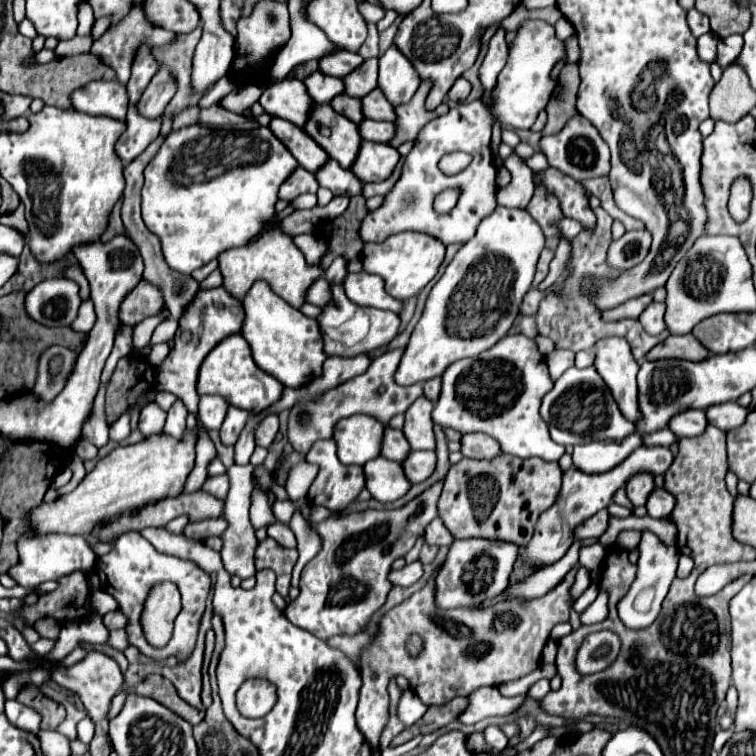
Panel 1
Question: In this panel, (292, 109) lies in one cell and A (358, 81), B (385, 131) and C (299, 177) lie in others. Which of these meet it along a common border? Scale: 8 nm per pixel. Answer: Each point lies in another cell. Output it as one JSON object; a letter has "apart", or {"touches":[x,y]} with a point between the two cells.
{"A":"apart","B":"apart","C":"apart"}

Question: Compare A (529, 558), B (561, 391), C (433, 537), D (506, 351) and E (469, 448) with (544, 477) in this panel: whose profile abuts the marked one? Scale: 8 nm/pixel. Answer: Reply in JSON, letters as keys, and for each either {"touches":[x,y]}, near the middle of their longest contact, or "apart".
{"A":{"touches":[543,511]},"B":"apart","C":{"touches":[445,527]},"D":{"touches":[529,457]},"E":{"touches":[482,459]}}

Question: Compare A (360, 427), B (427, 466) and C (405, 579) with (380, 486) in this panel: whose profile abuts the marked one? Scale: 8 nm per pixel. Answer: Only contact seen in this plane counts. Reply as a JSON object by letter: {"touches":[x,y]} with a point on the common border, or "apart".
{"A":{"touches":[372,460]},"B":{"touches":[405,473]},"C":"apart"}

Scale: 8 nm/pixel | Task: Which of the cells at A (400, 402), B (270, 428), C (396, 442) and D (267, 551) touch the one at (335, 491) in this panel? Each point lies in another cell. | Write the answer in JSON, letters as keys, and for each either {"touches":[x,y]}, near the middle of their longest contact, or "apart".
{"A":{"touches":[317,442]},"B":"apart","C":"apart","D":"apart"}

